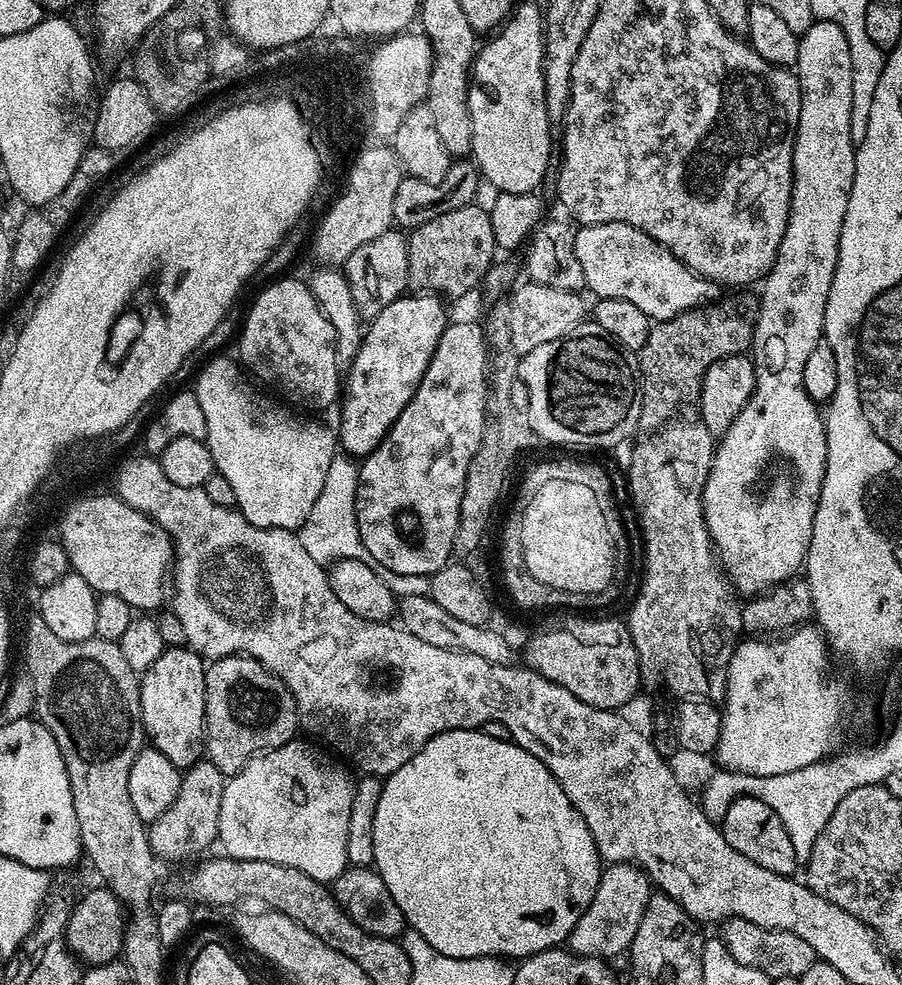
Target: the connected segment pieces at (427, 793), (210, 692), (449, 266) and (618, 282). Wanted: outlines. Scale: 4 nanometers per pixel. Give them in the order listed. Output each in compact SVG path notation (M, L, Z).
M475 728L446 730L430 738L430 742L426 742L426 746L422 746L422 750L418 750L418 754L414 754L414 758L406 762L406 766L398 766L398 770L387 776L382 798L378 798L378 810L374 810L376 873L382 878L382 882L386 882L386 890L390 890L394 902L398 902L398 910L402 910L405 925L411 931L422 934L422 938L426 938L426 942L430 942L430 946L434 946L434 950L438 950L438 954L446 958L523 958L544 952L548 948L559 948L574 930L578 918L582 918L586 906L590 906L594 890L598 890L602 871L600 851L596 849L596 843L582 814L574 810L570 798L566 798L566 790L562 790L558 778L550 774L546 765L538 762L534 754L522 750L522 746L513 744L511 739L503 739L491 736L488 730Z
M234 655L223 656L221 660L213 660L204 669L204 681L206 682L206 690L204 691L204 746L206 758L210 762L214 762L214 766L218 766L218 770L222 770L224 777L227 778L236 772L240 772L242 766L246 766L246 762L260 752L268 752L272 748L277 748L286 742L297 739L300 715L296 709L294 694L290 694L290 690L286 685L273 672L266 670L266 666L262 666L262 662L258 662L254 657Z
M473 202L462 206L458 210L450 210L446 214L438 214L438 218L430 218L430 222L422 222L422 226L411 229L407 233L408 237L408 288L415 290L420 294L435 294L441 298L449 298L448 296L464 296L467 292L472 292L481 287L484 275L488 273L494 261L497 259L498 249L494 242L494 226L490 226L490 218L488 217L488 208L482 206L479 208L479 203Z
M602 222L577 227L574 254L578 254L578 263L582 265L584 283L587 291L593 292L593 297L626 298L626 302L634 302L634 306L639 306L654 322L669 320L692 308L699 308L705 301L715 301L718 296L717 285L687 268L678 258L674 258L670 249L659 244L654 238L650 238L650 234L626 222Z

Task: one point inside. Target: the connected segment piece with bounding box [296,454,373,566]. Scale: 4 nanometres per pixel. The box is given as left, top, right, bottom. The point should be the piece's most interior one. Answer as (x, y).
(330, 533)

